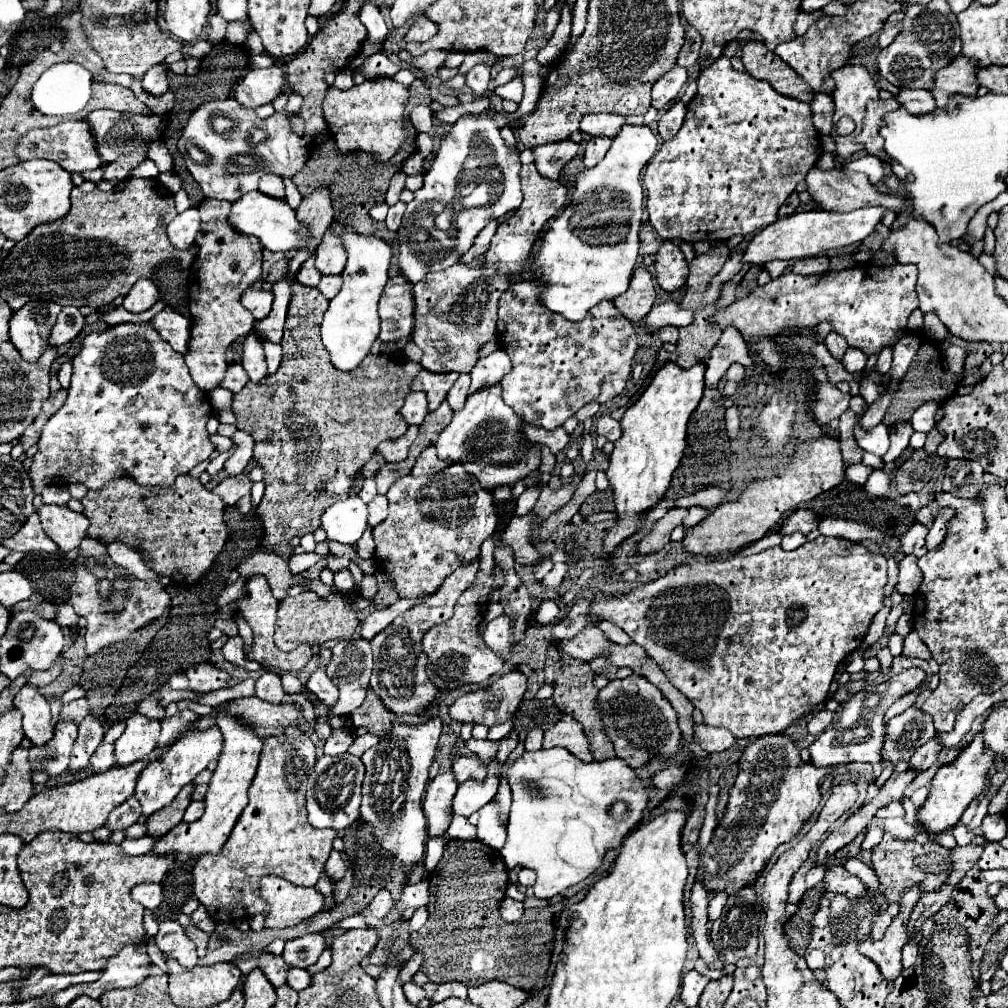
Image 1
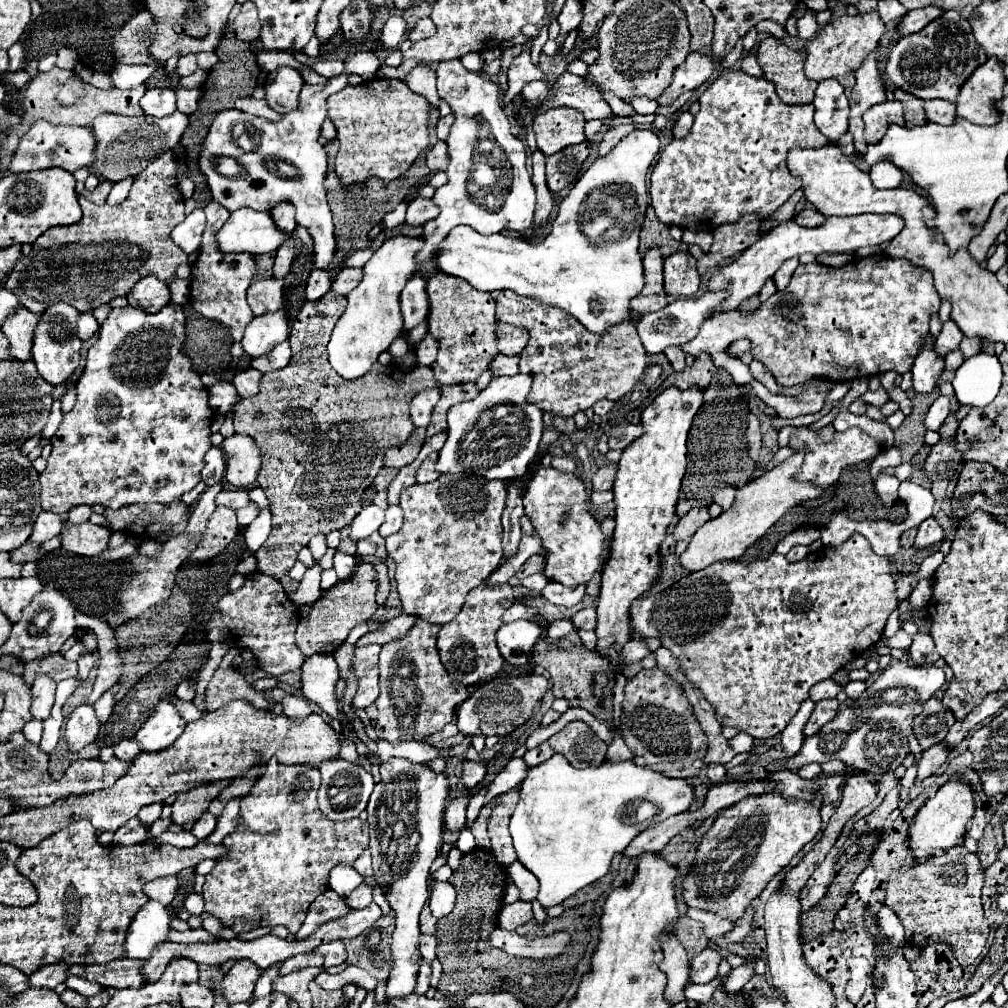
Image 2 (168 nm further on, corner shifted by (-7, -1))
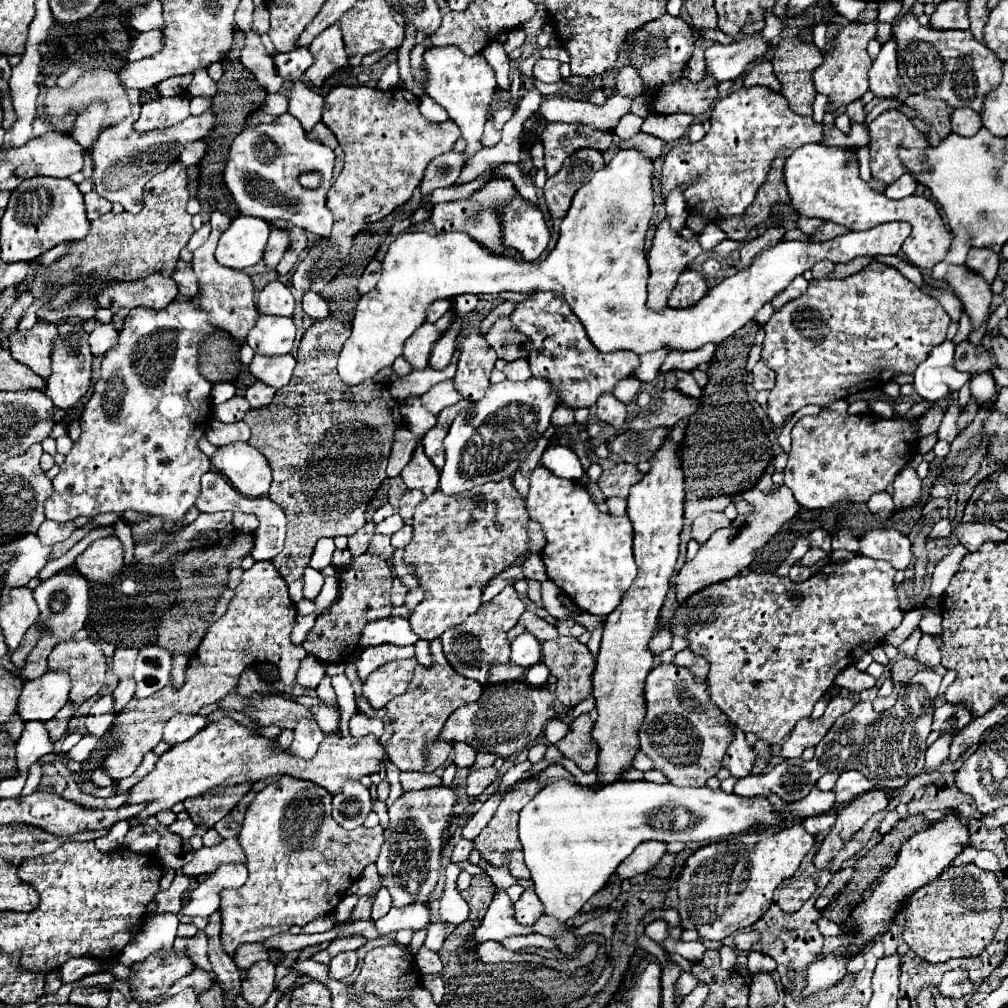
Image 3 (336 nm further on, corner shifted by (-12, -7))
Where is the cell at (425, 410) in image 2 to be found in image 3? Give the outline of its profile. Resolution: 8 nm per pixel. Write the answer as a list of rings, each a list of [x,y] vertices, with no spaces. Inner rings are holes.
[[[446,380],[446,382],[440,382],[436,386],[432,386],[426,394],[420,396],[422,400],[422,406],[432,412],[432,414],[438,414],[440,410],[444,410],[446,406],[452,406],[456,402],[462,400],[462,396],[452,388],[452,380]]]

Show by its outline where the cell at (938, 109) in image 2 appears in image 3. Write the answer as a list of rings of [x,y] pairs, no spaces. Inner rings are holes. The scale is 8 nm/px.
[[[956,108],[950,116],[950,124],[952,124],[952,132],[960,136],[972,136],[982,128],[980,114],[968,108]]]

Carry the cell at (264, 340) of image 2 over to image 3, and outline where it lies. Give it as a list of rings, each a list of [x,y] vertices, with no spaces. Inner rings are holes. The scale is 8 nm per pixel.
[[[260,314],[256,328],[246,338],[246,344],[264,356],[282,356],[292,350],[296,326],[292,317]]]

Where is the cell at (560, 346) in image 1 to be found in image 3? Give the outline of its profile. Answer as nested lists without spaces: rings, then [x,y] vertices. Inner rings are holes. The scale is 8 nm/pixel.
[[[536,292],[528,300],[518,302],[510,314],[510,322],[532,340],[532,352],[528,356],[532,376],[546,378],[558,394],[558,402],[572,410],[590,408],[602,394],[614,392],[616,384],[632,376],[640,366],[640,358],[634,352],[602,354],[596,350],[580,320],[556,292]]]

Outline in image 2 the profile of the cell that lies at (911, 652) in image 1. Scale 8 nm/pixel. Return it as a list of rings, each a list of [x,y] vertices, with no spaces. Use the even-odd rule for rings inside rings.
[[[917,632],[913,636],[913,644],[909,648],[909,658],[919,664],[919,666],[925,666],[925,664],[933,664],[939,660],[939,654],[935,650],[935,642],[929,634],[925,632]]]

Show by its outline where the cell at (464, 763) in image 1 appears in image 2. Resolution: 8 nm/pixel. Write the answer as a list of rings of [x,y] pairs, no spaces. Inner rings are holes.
[[[465,760],[465,764],[463,764],[463,786],[467,790],[475,788],[483,780],[485,772],[487,772],[487,768],[483,762],[467,762]]]

